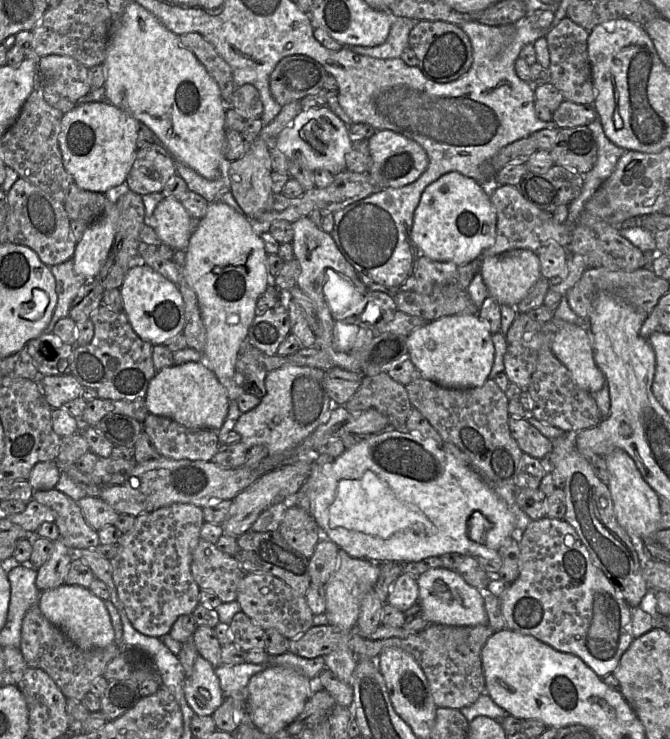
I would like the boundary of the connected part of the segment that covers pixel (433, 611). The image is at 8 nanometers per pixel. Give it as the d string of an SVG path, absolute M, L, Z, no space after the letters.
M433 568L417 577L421 614L430 624L476 626L488 624L484 591L469 585L455 570Z

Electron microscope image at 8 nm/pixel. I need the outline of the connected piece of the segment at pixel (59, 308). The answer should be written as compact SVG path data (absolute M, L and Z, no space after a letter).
M73 258L50 268L56 282L57 304L51 320L44 332L52 333L55 324L62 318L69 316L73 299L79 289L86 283L86 279L74 272Z

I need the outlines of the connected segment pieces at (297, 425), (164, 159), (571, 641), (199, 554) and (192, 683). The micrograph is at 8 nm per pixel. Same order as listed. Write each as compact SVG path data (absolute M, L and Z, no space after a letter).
M285 365L267 372L265 378L266 394L252 410L242 413L234 430L240 434L241 443L250 449L255 445L263 445L268 450L267 456L277 456L293 450L303 442L321 424L327 422L334 403L328 396L324 386L325 370L309 366Z
M163 145L147 146L138 149L126 183L129 189L140 195L161 193L168 180L177 174L176 162Z
M544 517L539 520L532 520L524 532L517 533L517 537L520 543L519 576L509 589L499 596L502 614L505 619L505 628L524 635L531 635L559 652L577 656L600 678L613 674L622 655L634 640L632 635L632 608L626 602L620 589L592 562L590 554L578 534L564 519Z
M200 539L192 552L190 568L201 590L214 592L222 602L237 600L237 589L246 572L234 556Z
M198 655L192 674L185 678L184 695L196 715L211 716L224 702L224 692L214 669L209 661Z

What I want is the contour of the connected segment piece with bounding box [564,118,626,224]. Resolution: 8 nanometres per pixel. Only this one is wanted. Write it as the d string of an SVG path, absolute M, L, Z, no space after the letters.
M599 118L592 121L588 127L597 141L598 157L593 168L583 175L584 184L580 195L568 205L568 217L565 224L576 222L586 202L611 175L620 157L626 151L608 139Z

